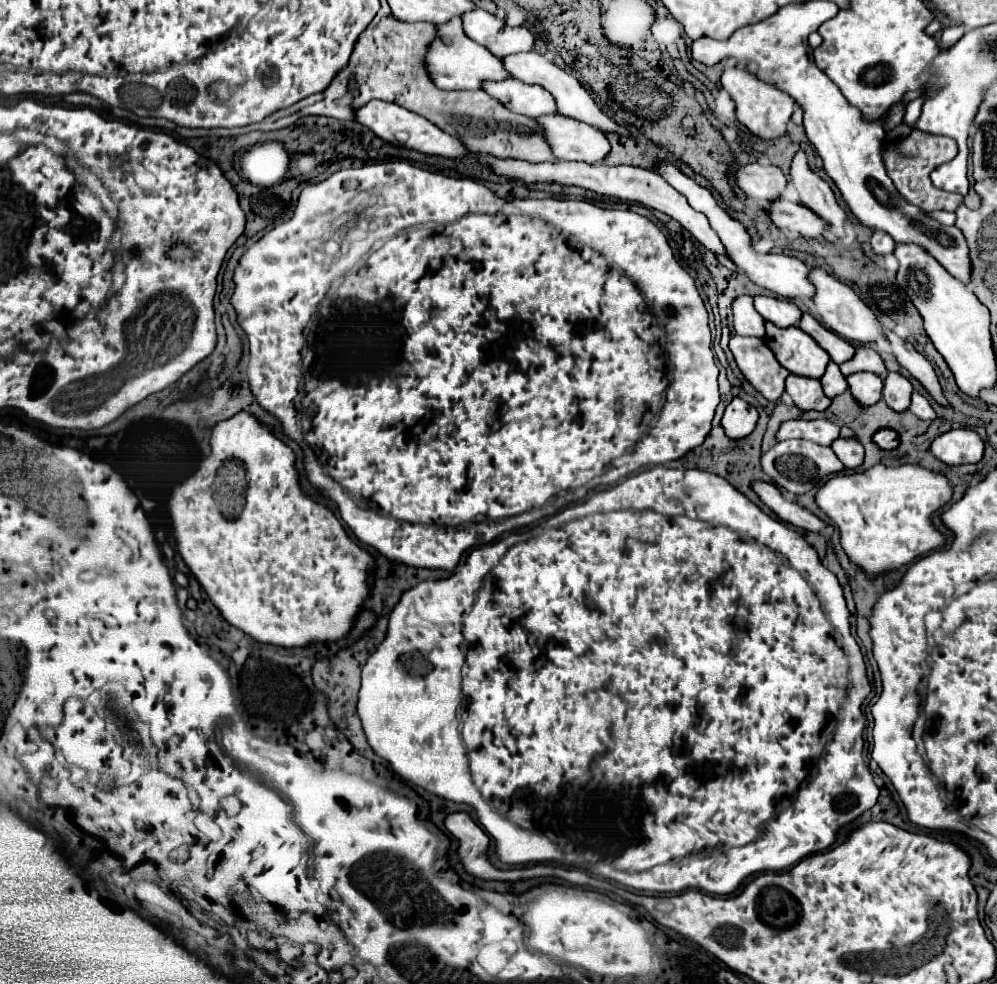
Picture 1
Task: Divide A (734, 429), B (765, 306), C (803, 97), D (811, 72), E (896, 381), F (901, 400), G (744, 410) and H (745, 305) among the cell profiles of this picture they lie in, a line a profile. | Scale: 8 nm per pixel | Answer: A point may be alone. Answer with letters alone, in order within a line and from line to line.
A G
B
C D
E F
H

